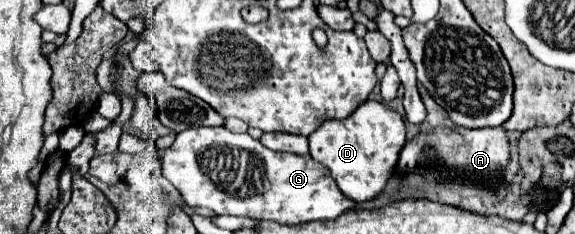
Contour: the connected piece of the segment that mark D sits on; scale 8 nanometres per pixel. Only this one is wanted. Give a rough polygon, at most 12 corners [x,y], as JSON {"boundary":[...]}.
{"boundary":[[366,101],[324,121],[310,155],[348,199],[376,199],[406,143],[402,117]]}

